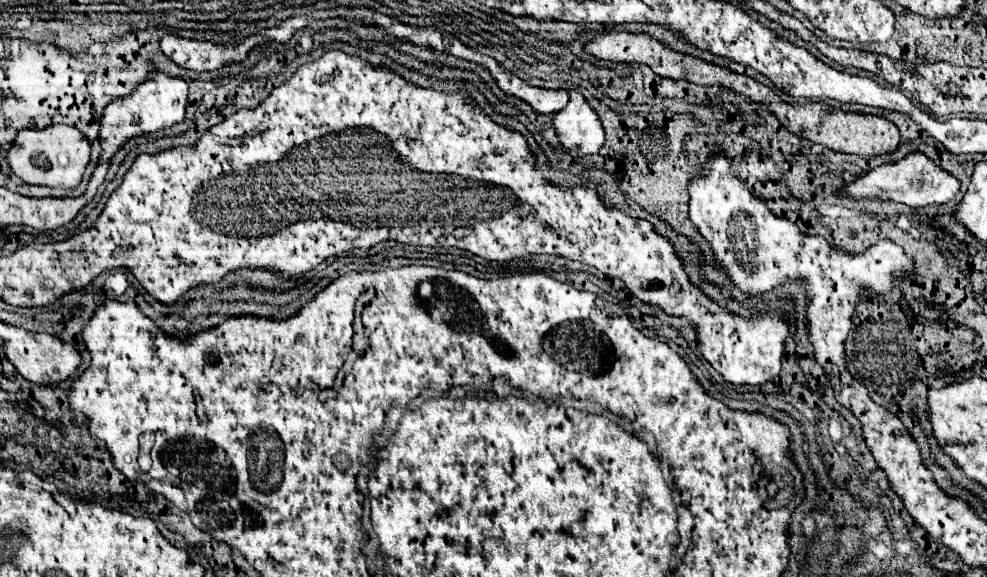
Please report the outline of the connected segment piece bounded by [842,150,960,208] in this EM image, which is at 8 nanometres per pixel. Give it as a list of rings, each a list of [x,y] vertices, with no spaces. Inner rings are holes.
[[[910,152],[906,158],[898,162],[888,162],[882,166],[872,168],[852,184],[846,184],[842,188],[842,194],[858,198],[858,196],[868,196],[868,198],[880,198],[880,200],[894,200],[902,202],[910,208],[918,206],[928,206],[928,204],[944,204],[950,202],[960,190],[960,180],[934,164],[926,154],[922,152]]]

